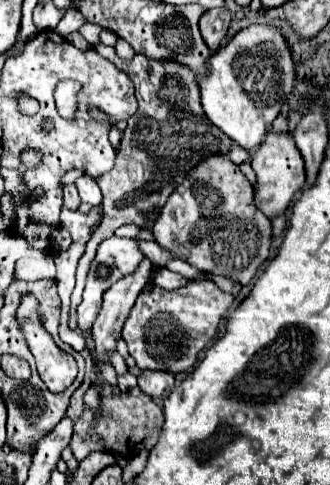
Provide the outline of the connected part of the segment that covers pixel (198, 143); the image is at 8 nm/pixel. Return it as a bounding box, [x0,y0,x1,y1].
[68,44,234,330]

